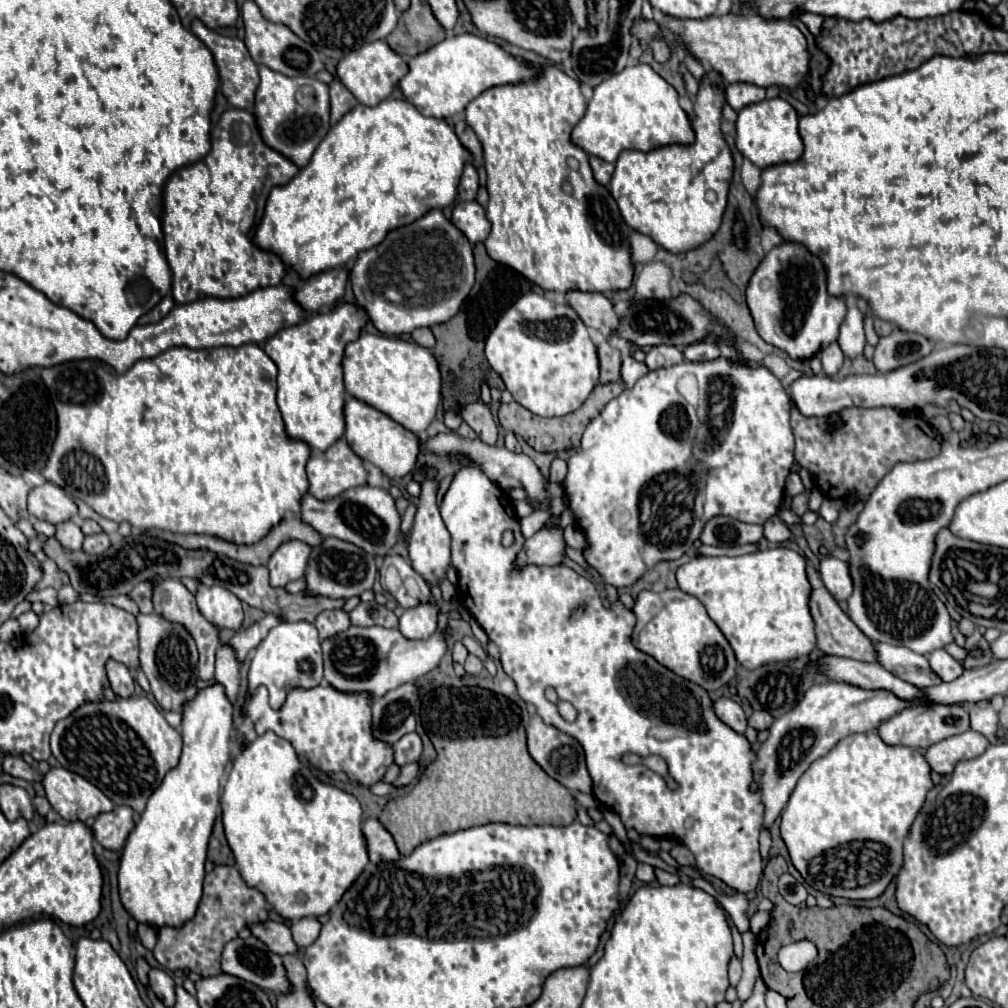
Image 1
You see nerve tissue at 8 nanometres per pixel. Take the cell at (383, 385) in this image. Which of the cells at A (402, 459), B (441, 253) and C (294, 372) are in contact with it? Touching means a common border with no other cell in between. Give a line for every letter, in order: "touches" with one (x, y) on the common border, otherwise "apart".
A: touches (385, 414)
B: touches (394, 336)
C: touches (342, 364)

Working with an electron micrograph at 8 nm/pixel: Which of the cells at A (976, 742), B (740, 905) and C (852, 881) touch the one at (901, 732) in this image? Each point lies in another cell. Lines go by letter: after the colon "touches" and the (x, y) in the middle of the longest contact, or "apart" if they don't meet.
A: touches (946, 737)
B: apart
C: touches (894, 745)

